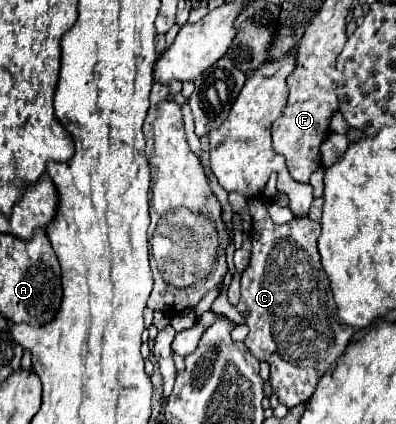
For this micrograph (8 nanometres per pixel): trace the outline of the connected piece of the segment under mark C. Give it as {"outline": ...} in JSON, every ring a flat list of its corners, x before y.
{"outline":[[257,196,257,198,249,198,249,200,247,200,249,214,251,214,251,218,253,218,253,230,251,230,253,250,251,250,249,266,247,266,245,272,241,274,241,302,237,304,237,310,239,310,241,314,247,312,247,316,245,316,245,322,247,322,247,326,249,326,249,334,247,334,247,338,245,338,247,350,249,350,257,360,265,360,265,362,269,364,269,370,271,370,269,382,271,382,271,388,273,388,275,396,279,398,281,404,285,404,287,408,293,408,293,406,303,404,303,402,309,400,309,396,311,396,313,390,315,390,317,378,343,354,347,342,349,342,351,336,355,334,355,328,341,324,341,320,339,320,339,316,337,316,337,308,335,308,335,300,333,300,333,294,331,294,331,288,329,288,329,280,327,280,327,274,325,274,325,270,323,270,323,266,321,266,319,252,317,252,317,238,319,238,319,232,321,232,319,222,313,222,313,220,309,220,307,216,303,216,303,218,297,218,297,216,295,216,295,218,293,218,291,222,287,222,287,224,273,224,271,218,269,218,269,214,267,214,267,204,269,204,269,200,263,198,263,196]]}

